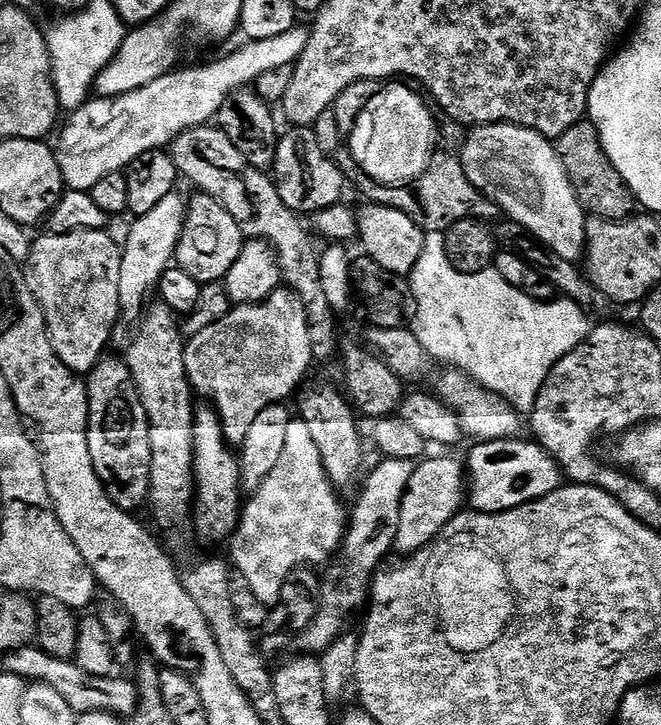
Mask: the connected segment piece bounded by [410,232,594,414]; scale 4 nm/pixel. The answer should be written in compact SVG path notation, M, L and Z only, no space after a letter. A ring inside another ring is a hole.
M429 232L425 235L422 254L418 258L418 262L414 266L410 277L410 296L414 301L414 320L416 316L414 331L416 337L418 338L418 342L422 342L422 346L428 351L428 355L432 357L433 361L440 363L441 360L444 366L460 369L461 372L464 372L465 375L483 386L486 390L490 390L495 396L499 396L501 400L507 400L508 405L511 408L515 408L521 414L531 413L534 402L541 399L542 393L545 391L548 375L552 373L552 367L567 352L578 347L588 337L589 332L594 327L593 321L588 321L589 313L581 308L580 305L575 304L573 300L565 300L563 298L535 300L532 296L527 296L525 292L514 290L514 286L510 286L510 282L506 282L506 278L502 278L502 274L498 274L495 267L487 268L485 272L462 274L451 264L448 257L444 254L444 233L442 232Z

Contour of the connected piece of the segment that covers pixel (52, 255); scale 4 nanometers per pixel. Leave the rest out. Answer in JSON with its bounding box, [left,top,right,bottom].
[23,228,122,374]

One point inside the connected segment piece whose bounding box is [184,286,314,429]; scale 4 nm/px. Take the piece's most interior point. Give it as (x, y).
(264, 348)

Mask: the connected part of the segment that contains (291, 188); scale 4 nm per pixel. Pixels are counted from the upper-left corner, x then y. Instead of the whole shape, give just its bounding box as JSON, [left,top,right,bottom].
[270,126,344,214]

